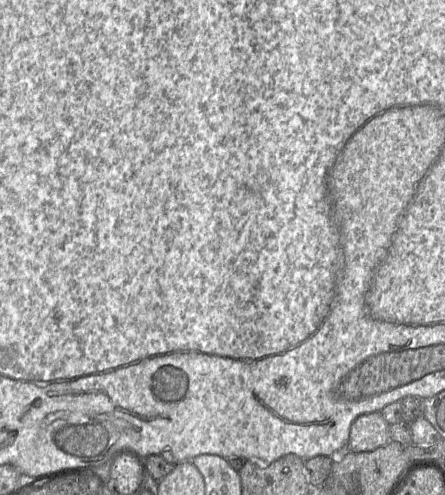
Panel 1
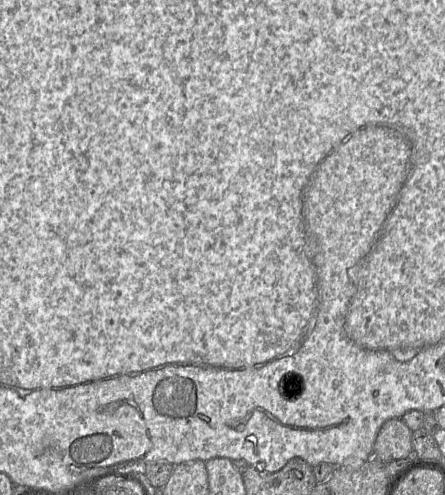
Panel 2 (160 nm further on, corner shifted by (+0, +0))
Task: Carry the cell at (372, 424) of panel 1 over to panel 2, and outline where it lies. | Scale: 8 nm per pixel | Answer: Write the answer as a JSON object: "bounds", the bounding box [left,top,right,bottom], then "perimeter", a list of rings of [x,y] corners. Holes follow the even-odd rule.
{"bounds":[373,418,413,463],"perimeter":[[[391,418],[381,426],[373,448],[373,457],[383,463],[413,457],[413,431],[400,418]]]}

